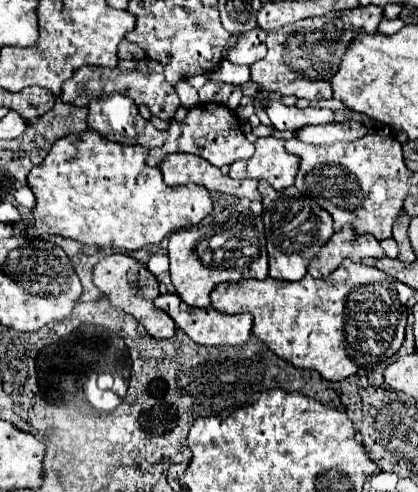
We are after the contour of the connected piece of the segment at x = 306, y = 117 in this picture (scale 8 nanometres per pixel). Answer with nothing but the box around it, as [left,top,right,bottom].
[261,98,335,130]

